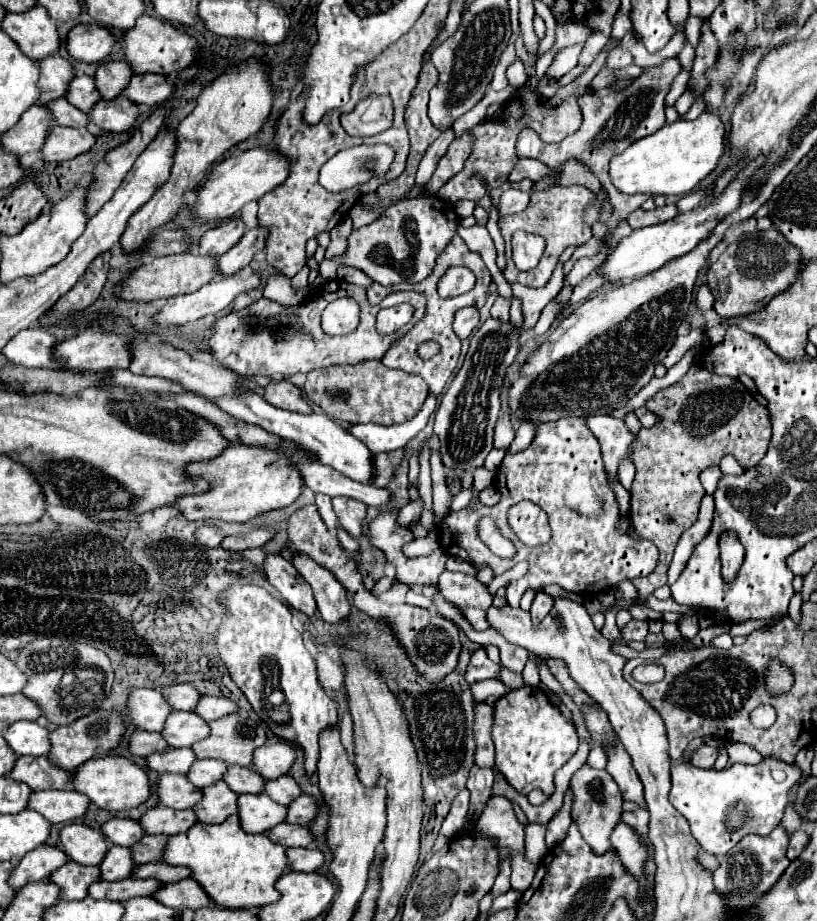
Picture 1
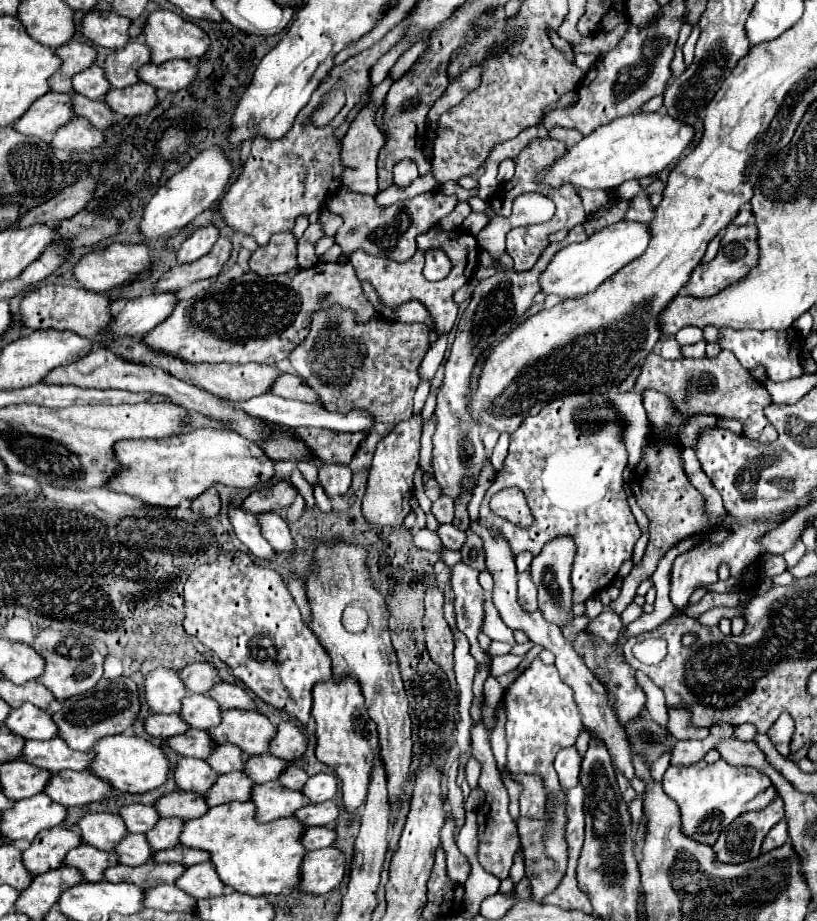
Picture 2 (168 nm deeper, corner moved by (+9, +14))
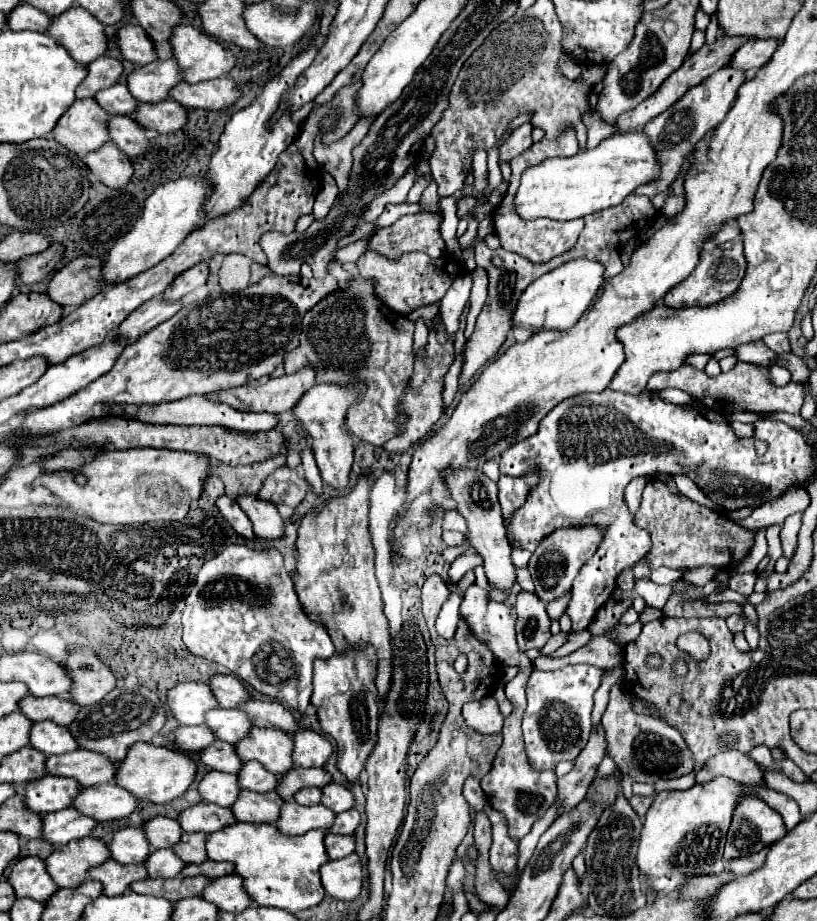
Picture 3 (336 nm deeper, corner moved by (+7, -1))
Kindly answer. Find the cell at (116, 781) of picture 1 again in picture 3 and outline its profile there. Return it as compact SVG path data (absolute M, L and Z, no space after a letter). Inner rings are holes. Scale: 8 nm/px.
M147 742L133 744L125 760L117 764L117 774L115 774L115 782L121 788L131 792L137 800L145 800L153 804L167 804L173 798L179 798L189 788L193 778L195 778L195 764L187 754L153 746Z

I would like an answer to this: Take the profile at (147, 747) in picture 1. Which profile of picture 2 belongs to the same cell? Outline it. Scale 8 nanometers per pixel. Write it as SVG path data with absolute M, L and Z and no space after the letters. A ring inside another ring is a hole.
M149 715L145 721L145 731L151 737L175 737L183 735L189 729L187 721L183 721L179 715Z

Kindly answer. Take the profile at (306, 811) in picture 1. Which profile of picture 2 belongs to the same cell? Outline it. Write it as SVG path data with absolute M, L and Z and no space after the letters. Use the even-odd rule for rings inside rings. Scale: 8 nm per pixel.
M317 773L303 787L303 795L307 795L311 803L323 803L331 799L335 793L337 793L337 777L331 773Z

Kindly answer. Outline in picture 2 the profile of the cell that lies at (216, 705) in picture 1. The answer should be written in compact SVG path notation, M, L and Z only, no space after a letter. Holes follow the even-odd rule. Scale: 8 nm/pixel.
M217 683L209 695L223 707L223 709L255 709L255 701L247 689L241 689L231 683Z

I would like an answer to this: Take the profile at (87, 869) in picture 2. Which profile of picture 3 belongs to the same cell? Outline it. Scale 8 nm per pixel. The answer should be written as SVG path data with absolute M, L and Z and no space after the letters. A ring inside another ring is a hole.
M105 860L103 864L89 868L87 878L101 882L105 896L119 896L129 888L131 882L145 880L147 872L143 866L123 866L115 860Z

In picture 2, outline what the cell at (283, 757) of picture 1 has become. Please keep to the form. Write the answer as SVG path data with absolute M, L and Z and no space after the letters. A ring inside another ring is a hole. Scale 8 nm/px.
M291 721L281 723L279 729L277 729L277 735L273 739L275 741L271 741L269 753L273 753L275 757L293 761L293 759L299 759L307 751L305 733Z

